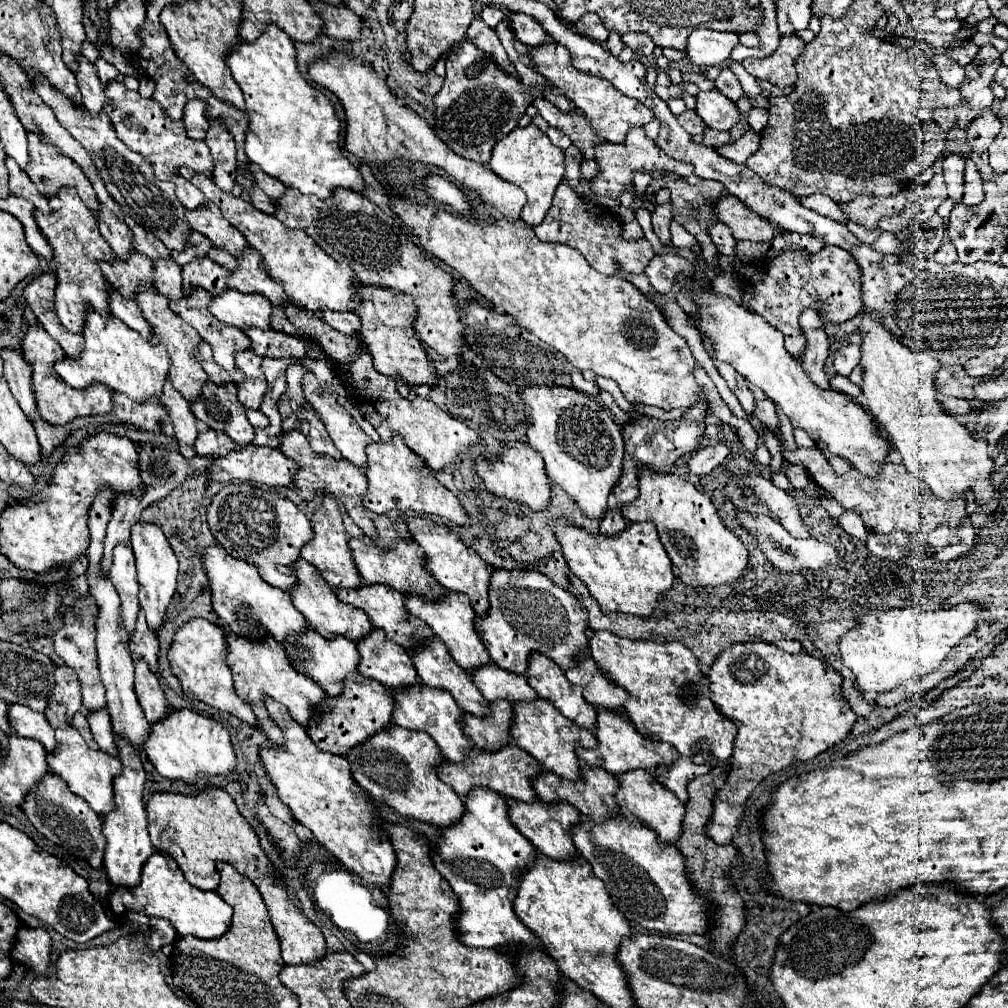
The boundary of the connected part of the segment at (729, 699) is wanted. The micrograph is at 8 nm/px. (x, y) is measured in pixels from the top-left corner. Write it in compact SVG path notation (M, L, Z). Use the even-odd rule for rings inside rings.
M767 642L733 644L715 658L707 674L711 682L711 700L717 704L717 710L737 726L729 774L725 784L715 792L713 816L705 826L705 834L717 844L731 844L743 814L745 800L767 774L791 766L799 760L815 758L833 744L841 742L849 734L849 728L853 728L853 712L849 712L849 704L845 704L845 698L841 696L841 674L827 668L827 664L807 652L789 654Z

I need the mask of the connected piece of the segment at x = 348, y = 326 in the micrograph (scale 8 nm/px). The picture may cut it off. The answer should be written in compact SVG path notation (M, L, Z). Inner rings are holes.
M323 310L321 318L327 324L331 324L335 330L339 330L339 332L343 332L347 336L357 336L359 320L357 320L357 314L353 314L353 312L341 312L339 314L339 312L331 312L331 310Z

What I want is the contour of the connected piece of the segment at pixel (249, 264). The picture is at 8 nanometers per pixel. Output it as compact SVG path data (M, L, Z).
M247 248L237 256L237 268L229 274L229 288L239 292L259 292L267 296L271 304L285 304L289 300L281 284L277 284L277 280L265 272L261 256L255 248Z

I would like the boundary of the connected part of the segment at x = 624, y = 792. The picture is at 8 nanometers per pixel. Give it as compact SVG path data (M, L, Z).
M645 770L623 772L617 776L617 780L619 780L619 790L617 790L615 798L617 798L617 806L619 806L621 814L627 820L639 820L645 826L659 832L657 836L661 842L673 844L673 840L677 840L677 836L681 834L681 820L683 820L685 806L667 788L657 784L657 780L651 776L651 772L645 772Z

